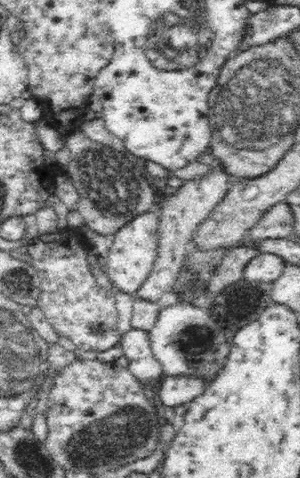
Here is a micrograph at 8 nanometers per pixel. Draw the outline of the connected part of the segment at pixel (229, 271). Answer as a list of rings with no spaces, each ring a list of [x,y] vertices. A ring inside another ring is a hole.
[[[233,246],[223,255],[219,264],[211,271],[207,293],[221,293],[227,286],[243,284],[243,268],[259,254],[252,246]]]

